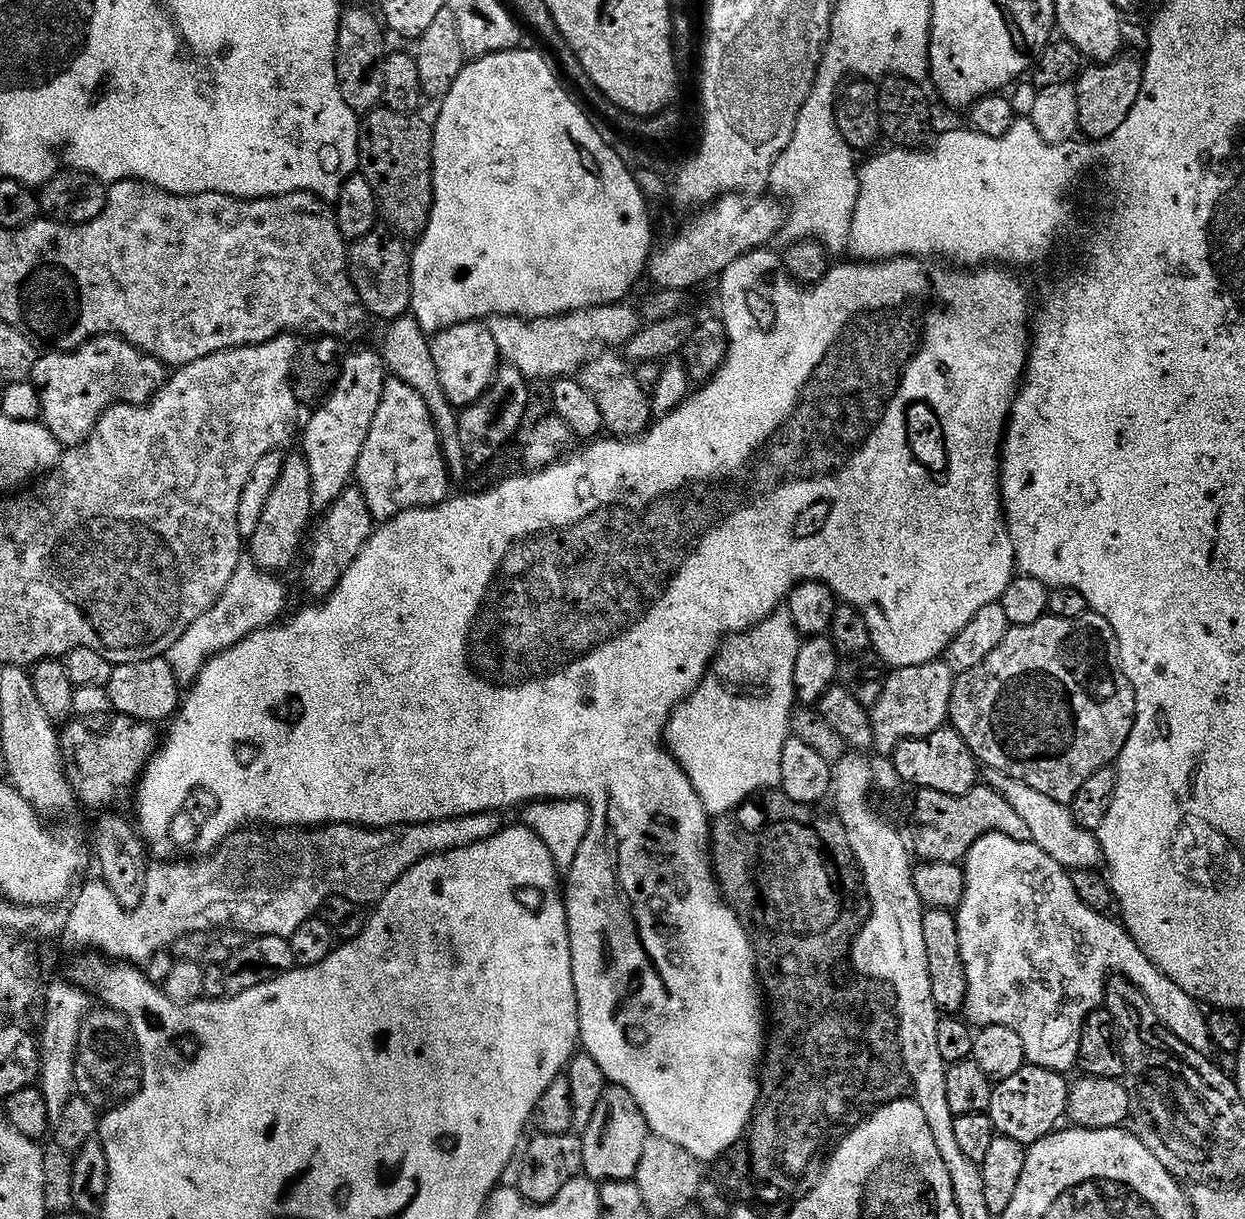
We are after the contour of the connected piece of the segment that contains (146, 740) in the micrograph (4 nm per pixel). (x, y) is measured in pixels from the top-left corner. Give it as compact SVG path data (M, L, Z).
M117 715L115 719L105 732L95 732L84 722L69 723L65 727L69 728L60 732L60 749L64 753L68 780L81 805L108 804L119 792L135 789L144 775L144 769L158 751L155 723L122 715Z

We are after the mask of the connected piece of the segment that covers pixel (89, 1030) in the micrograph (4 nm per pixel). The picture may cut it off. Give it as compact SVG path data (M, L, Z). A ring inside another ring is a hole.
M100 1006L100 1009L89 1011L80 1024L79 1063L109 1092L119 1098L131 1098L140 1091L142 1068L140 1047L132 1029L132 1023L122 1012L115 1008Z

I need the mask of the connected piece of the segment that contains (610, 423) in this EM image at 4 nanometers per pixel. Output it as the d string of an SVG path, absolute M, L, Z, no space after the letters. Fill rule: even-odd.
M597 351L581 367L578 379L580 385L587 389L598 402L602 410L605 429L613 437L631 438L647 432L652 427L654 423L653 401L649 393L638 382L635 367L621 353L620 357L616 352L619 351Z

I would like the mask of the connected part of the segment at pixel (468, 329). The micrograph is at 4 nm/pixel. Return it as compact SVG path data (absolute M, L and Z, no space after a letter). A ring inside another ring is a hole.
M484 322L456 324L453 328L435 333L431 345L441 384L452 403L467 406L482 398L502 364L501 346L491 327Z

